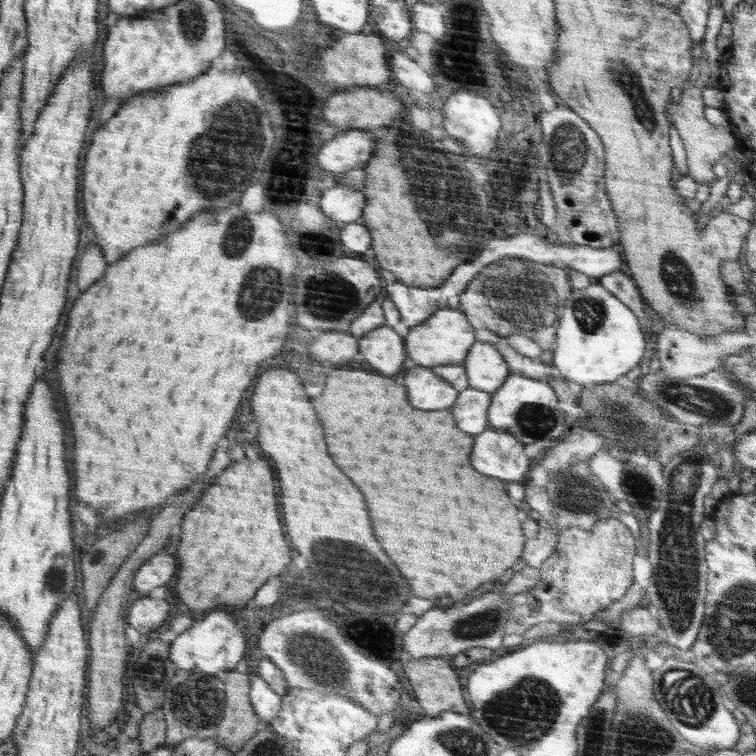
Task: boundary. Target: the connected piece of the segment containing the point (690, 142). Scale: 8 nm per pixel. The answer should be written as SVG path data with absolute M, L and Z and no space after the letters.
M694 85L684 89L682 96L675 103L670 103L666 112L672 118L676 130L686 150L686 162L688 175L699 184L712 184L717 180L717 176L712 172L712 165L716 161L721 161L730 150L737 150L737 140L729 126L714 126L704 117L707 109L702 101L704 88L697 88Z

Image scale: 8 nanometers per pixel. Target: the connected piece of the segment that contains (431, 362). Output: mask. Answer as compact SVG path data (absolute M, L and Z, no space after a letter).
M454 308L438 310L429 320L412 327L405 336L405 351L418 366L429 369L440 365L464 362L469 350L477 342L476 330L468 323L464 312Z

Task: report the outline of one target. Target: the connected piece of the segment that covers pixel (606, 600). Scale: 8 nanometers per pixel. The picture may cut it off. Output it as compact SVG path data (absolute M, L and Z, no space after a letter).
M610 517L609 519L600 520L594 529L586 530L580 528L568 528L561 530L559 532L559 541L555 547L554 553L545 559L545 561L541 564L541 579L538 581L538 584L535 588L531 588L528 592L523 592L517 595L514 595L511 598L511 612L512 616L508 619L506 625L506 634L524 634L526 630L528 630L531 626L538 624L539 622L545 623L546 621L552 622L560 622L566 624L584 624L589 620L592 620L595 617L596 612L600 612L600 610L605 609L610 604L614 604L617 600L620 600L622 596L626 594L626 590L628 590L628 586L632 584L632 558L634 558L634 554L636 554L636 540L632 538L632 534L634 534L634 530L630 530L630 526L626 526L626 522L620 522L618 519Z

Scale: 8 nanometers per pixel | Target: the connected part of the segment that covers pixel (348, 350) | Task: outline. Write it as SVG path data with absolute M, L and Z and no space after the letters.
M326 331L320 334L310 346L308 354L320 364L344 364L350 362L360 349L360 339L349 331Z

